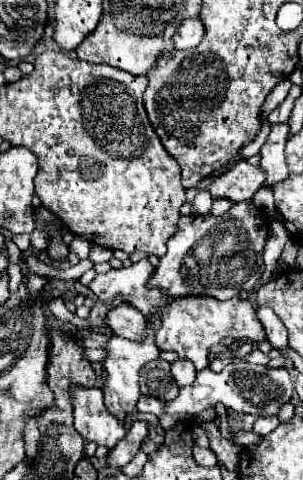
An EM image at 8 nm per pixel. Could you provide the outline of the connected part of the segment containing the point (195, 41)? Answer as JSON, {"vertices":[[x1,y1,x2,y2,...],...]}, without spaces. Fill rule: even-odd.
{"vertices":[[188,18,180,24,172,42,174,42,176,50,190,50,190,48,196,48,200,44,202,36,204,36,202,22,198,18]]}

